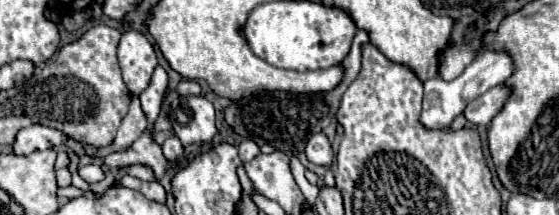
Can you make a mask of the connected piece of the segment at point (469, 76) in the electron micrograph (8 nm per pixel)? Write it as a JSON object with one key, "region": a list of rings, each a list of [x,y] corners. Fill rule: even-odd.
{"region":[[[482,51],[474,63],[470,63],[464,73],[460,77],[456,77],[454,81],[444,81],[440,77],[430,79],[424,83],[424,103],[422,103],[422,115],[420,115],[420,123],[426,129],[444,129],[450,127],[450,123],[466,109],[466,105],[470,101],[474,101],[478,95],[486,93],[488,89],[500,85],[510,71],[514,69],[510,55],[506,53],[494,53],[494,51]]]}

